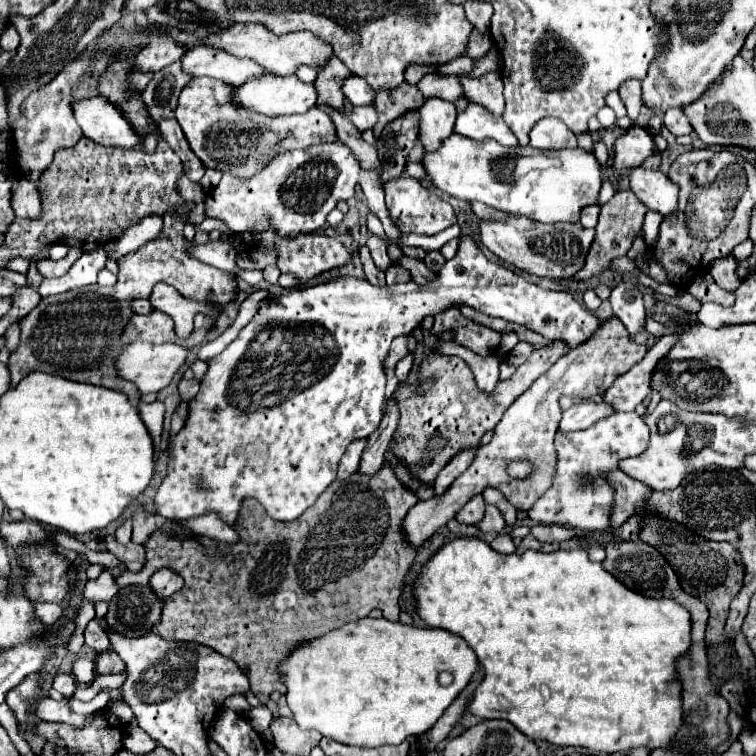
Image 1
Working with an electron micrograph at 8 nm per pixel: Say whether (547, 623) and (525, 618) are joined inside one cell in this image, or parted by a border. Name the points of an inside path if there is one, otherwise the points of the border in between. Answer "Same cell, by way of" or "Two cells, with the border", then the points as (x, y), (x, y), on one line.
Same cell, by way of (536, 622)

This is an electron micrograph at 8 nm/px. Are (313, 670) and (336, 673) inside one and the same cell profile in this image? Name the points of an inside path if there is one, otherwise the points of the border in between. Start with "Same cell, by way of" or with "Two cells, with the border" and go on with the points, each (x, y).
Same cell, by way of (324, 675)

